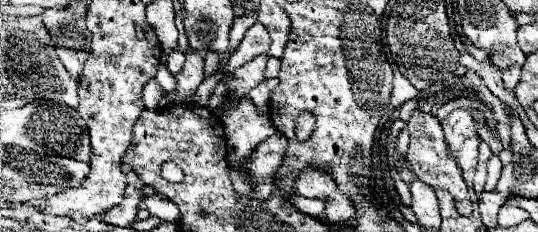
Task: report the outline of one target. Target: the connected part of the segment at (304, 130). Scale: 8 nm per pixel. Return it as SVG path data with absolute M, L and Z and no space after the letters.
M304 112L304 114L300 114L300 118L296 118L296 138L300 142L308 140L312 136L314 128L316 128L316 122L314 122L314 116L312 114Z

